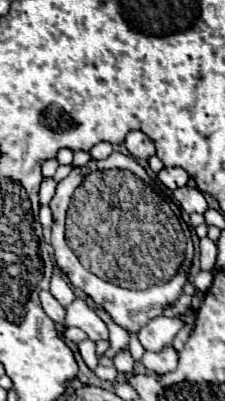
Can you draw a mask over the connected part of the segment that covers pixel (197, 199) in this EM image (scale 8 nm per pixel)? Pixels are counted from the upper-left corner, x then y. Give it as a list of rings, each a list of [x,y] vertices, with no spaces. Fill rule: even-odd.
[[[188,186],[178,188],[178,190],[174,190],[174,198],[178,200],[178,204],[180,204],[188,214],[192,214],[192,212],[204,214],[204,212],[208,210],[208,204],[206,204],[204,194],[202,194],[200,190],[196,190],[196,188],[188,188]]]

